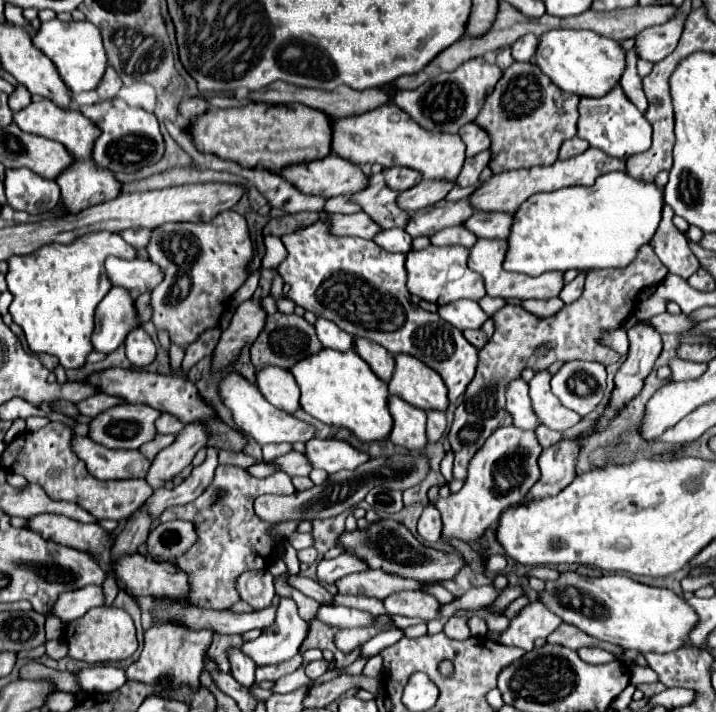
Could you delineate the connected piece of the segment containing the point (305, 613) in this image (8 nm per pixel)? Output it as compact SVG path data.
M287 574L275 578L275 590L277 590L277 594L279 594L279 596L285 596L285 598L291 596L291 598L295 600L295 604L297 604L297 608L299 608L299 616L301 616L303 620L307 620L307 622L315 620L315 618L317 618L317 610L319 610L319 602L313 600L313 598L307 598L305 594L297 592L295 588L287 588L287 584L281 584L281 580L285 580L285 576L287 576Z

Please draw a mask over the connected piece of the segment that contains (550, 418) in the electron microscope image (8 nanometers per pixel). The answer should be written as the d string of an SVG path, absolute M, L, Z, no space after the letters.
M545 370L545 372L537 372L535 378L529 382L529 394L533 400L533 408L535 408L537 416L541 416L541 420L547 428L565 432L571 426L575 426L577 422L581 422L581 416L575 414L573 410L565 408L553 396L549 380L551 380L551 374Z

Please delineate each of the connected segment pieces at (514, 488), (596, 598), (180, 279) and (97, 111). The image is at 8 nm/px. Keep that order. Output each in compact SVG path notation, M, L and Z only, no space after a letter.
M503 426L483 444L483 448L469 462L469 476L465 486L457 494L449 494L447 498L437 498L435 508L439 508L443 516L443 542L449 536L457 536L465 542L479 540L487 528L499 522L499 516L505 508L519 504L531 486L539 480L539 456L541 444L537 442L535 432L525 432L517 426Z
M563 572L559 580L545 584L541 602L563 622L577 624L589 636L641 654L667 654L687 646L689 632L699 622L697 612L673 590L639 584L623 574L587 578L577 572Z
M235 210L223 212L209 224L171 222L153 230L147 246L149 256L165 272L163 282L153 290L153 324L167 330L171 342L189 346L207 328L219 324L227 300L245 284L247 264L253 258L253 244L247 222Z
M119 98L101 100L93 106L79 108L97 128L101 128L101 136L93 146L93 160L101 168L109 168L113 172L137 172L149 164L161 160L165 144L159 132L159 122L155 114L145 112L143 108L129 106Z

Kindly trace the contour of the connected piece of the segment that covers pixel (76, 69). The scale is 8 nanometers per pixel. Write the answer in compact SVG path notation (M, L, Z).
M49 20L43 22L33 36L33 44L55 64L61 80L67 84L67 88L77 94L85 90L95 90L101 82L101 76L107 68L107 56L103 50L101 34L97 26L93 26L89 20L83 22L61 22L61 20Z

